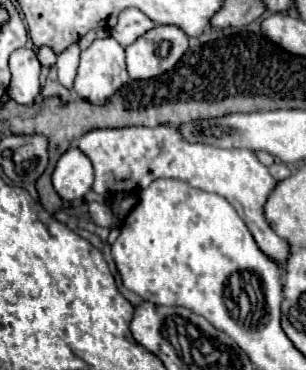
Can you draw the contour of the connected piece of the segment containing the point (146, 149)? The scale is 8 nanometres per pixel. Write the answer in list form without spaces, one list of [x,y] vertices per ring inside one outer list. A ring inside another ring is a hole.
[[[130,126],[116,130],[92,130],[78,138],[76,148],[86,154],[94,166],[94,192],[108,198],[116,192],[134,192],[146,188],[156,178],[178,178],[184,182],[192,182],[202,190],[220,194],[232,202],[240,218],[250,228],[258,248],[274,260],[278,266],[290,256],[288,240],[276,236],[276,232],[268,226],[264,218],[264,204],[272,190],[276,188],[276,180],[270,176],[268,168],[256,158],[250,150],[222,150],[214,146],[192,146],[184,142],[174,126]]]

